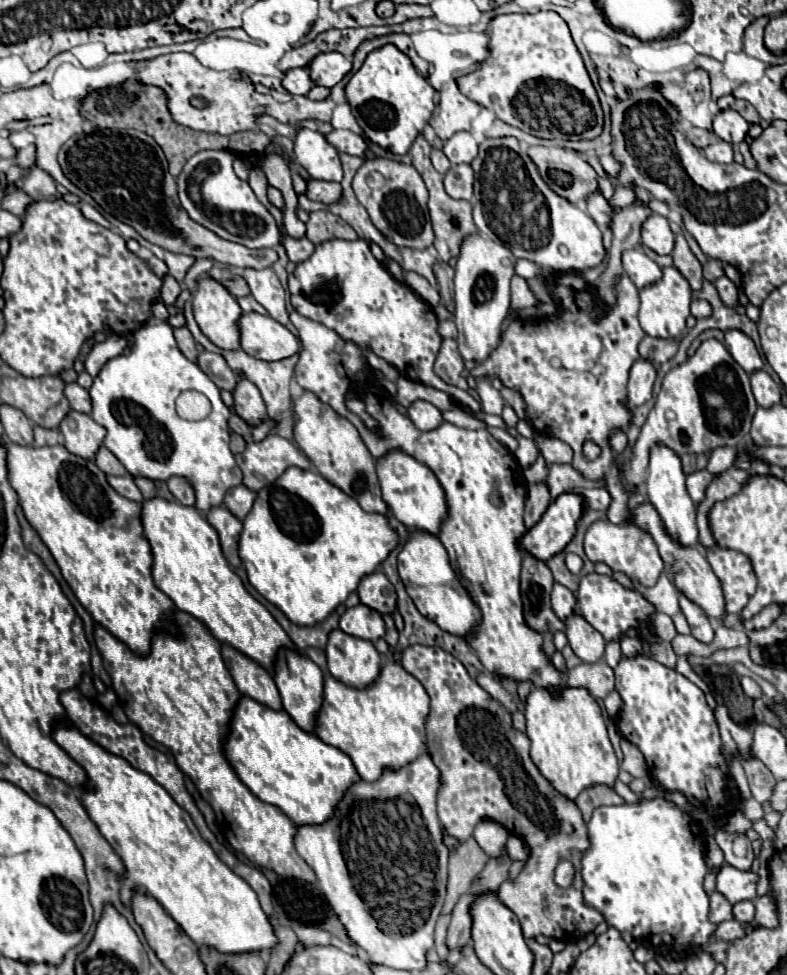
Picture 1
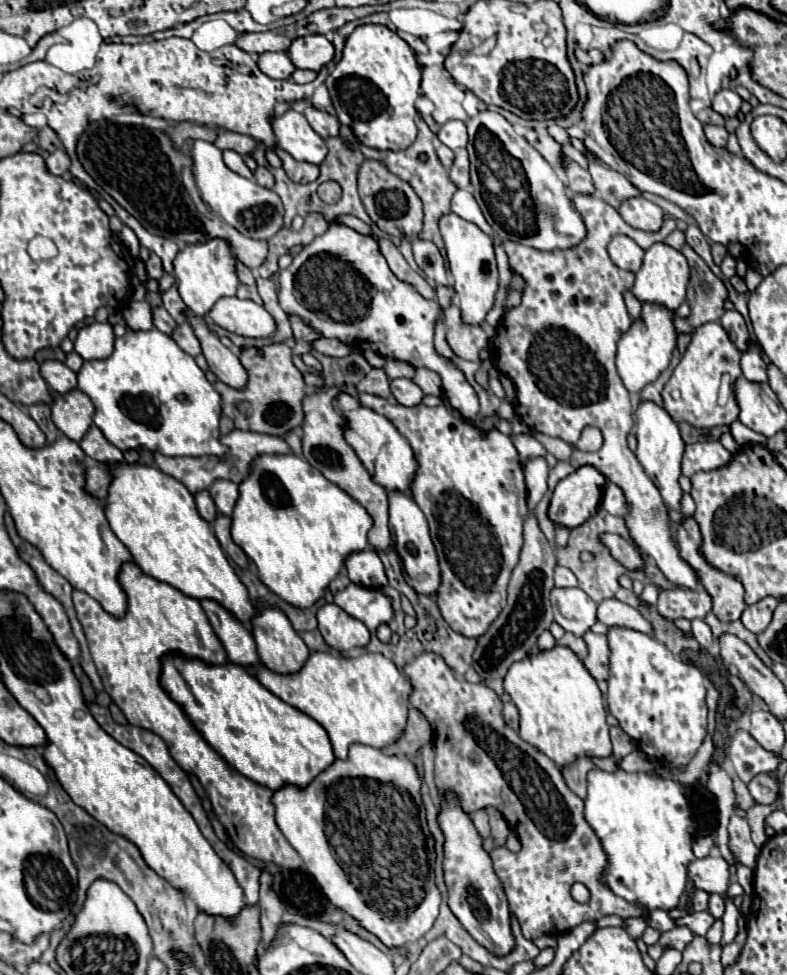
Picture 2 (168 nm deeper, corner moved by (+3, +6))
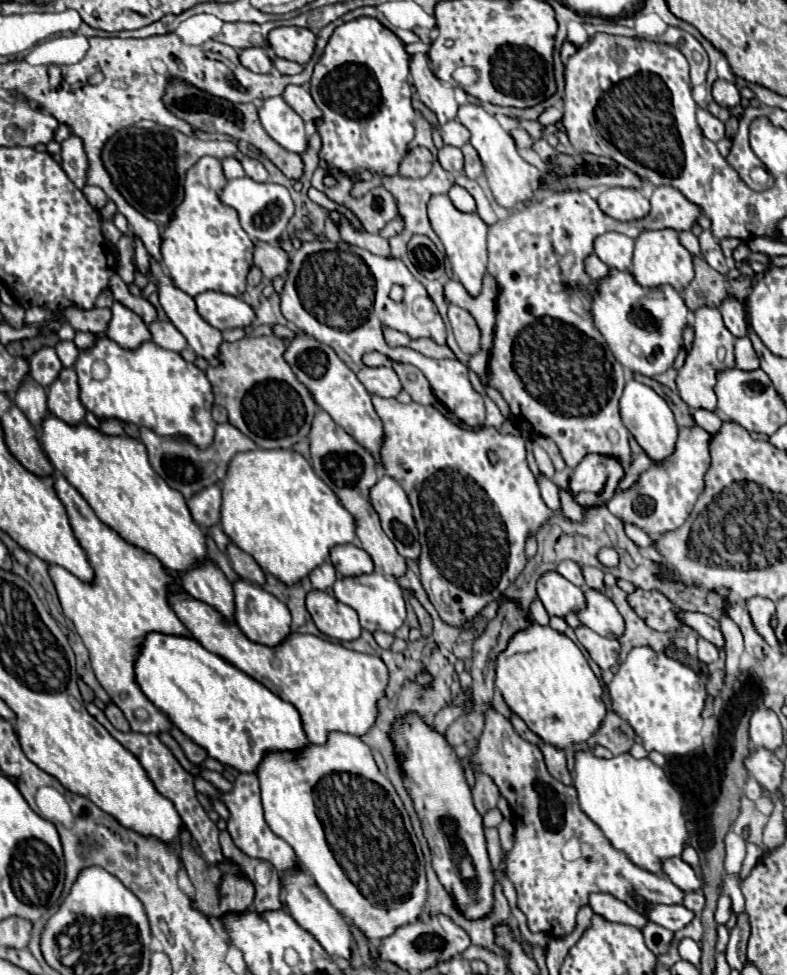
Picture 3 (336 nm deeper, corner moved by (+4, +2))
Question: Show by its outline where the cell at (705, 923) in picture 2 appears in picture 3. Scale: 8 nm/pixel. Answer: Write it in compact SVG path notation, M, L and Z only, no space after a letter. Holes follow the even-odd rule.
M634 894L632 898L644 910L648 920L652 920L672 932L684 928L694 918L694 912L690 912L688 908L684 908L680 904L652 904L652 906L648 906L648 902L642 896Z

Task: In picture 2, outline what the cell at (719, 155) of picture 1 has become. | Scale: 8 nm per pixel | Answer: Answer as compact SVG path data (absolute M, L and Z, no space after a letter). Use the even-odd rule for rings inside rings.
M705 126L705 136L717 148L725 148L727 146L727 136L729 134L727 134L725 126Z

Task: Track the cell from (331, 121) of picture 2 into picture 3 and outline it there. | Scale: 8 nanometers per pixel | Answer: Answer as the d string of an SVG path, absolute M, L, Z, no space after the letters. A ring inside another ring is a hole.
M288 84L282 92L282 98L302 116L304 122L314 122L320 118L320 110L316 110L316 104L312 102L312 96L302 86Z

